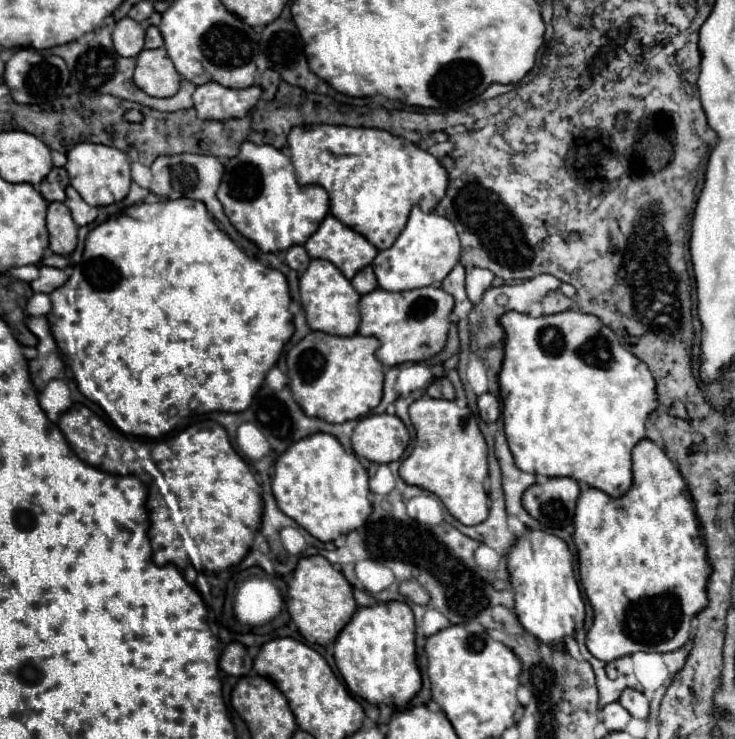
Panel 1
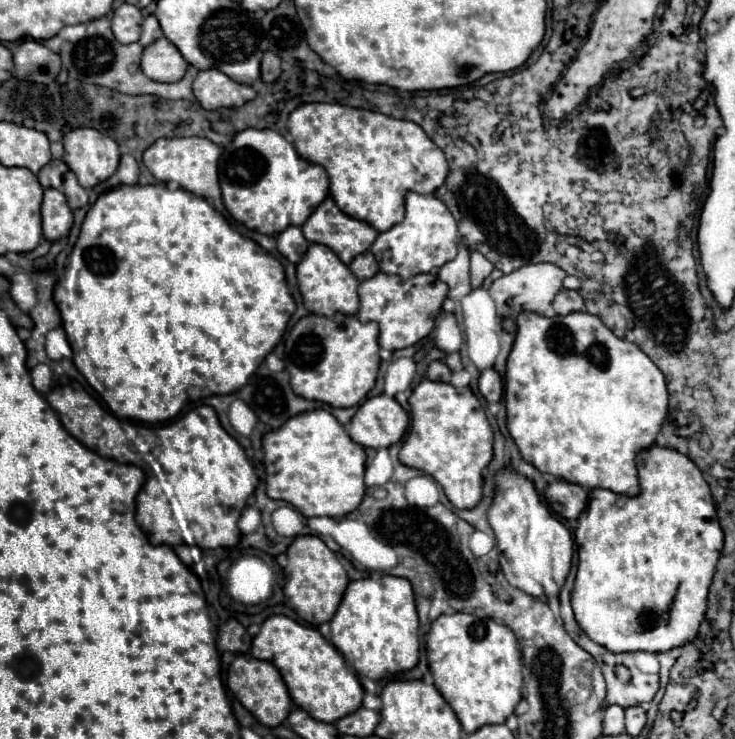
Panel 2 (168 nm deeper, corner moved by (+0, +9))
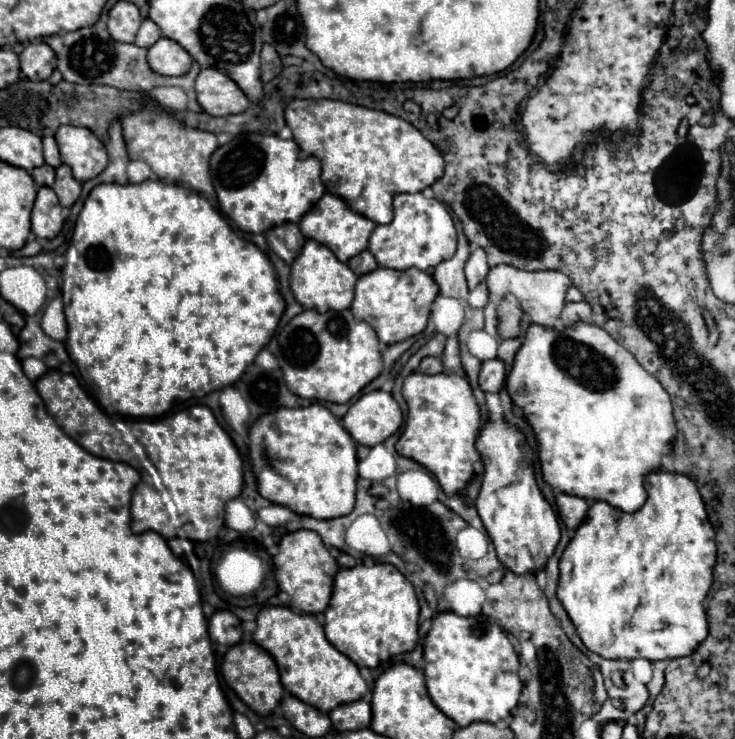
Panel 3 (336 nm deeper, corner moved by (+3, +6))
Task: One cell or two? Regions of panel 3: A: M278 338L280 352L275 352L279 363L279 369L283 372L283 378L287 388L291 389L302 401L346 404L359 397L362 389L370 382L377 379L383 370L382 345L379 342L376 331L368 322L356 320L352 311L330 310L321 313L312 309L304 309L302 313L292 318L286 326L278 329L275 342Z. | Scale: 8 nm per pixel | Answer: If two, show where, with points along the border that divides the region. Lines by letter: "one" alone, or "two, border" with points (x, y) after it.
A: one

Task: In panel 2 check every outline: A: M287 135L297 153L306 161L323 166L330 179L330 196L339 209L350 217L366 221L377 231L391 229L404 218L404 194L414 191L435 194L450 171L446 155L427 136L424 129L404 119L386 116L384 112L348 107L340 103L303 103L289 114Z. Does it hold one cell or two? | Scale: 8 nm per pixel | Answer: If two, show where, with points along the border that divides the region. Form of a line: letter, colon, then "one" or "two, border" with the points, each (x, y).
A: one

